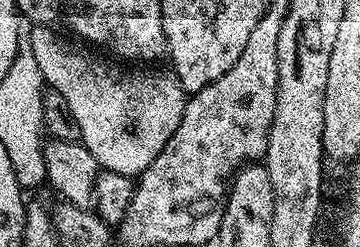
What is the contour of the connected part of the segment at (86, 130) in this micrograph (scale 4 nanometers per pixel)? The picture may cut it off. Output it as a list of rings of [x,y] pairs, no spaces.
[[[49,25],[32,28],[33,55],[37,58],[37,67],[41,67],[44,82],[69,103],[73,119],[77,119],[81,127],[81,144],[89,150],[93,159],[97,159],[100,167],[134,178],[147,170],[157,155],[161,155],[165,143],[169,143],[173,131],[177,131],[177,123],[181,123],[181,115],[187,106],[188,94],[183,92],[174,72],[162,73],[159,67],[124,67],[106,56],[90,57],[86,48],[74,49],[66,39],[62,32]]]

